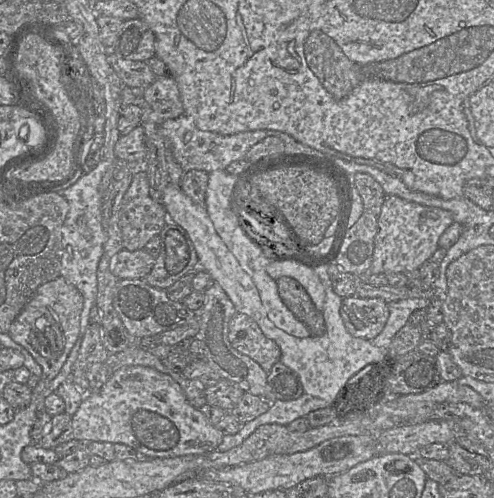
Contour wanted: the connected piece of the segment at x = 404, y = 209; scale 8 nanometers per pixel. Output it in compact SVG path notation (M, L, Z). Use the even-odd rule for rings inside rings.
M386 195L377 217L378 231L374 240L374 252L369 271L373 274L414 273L428 261L439 247L439 239L454 222L450 211L425 206L399 196Z

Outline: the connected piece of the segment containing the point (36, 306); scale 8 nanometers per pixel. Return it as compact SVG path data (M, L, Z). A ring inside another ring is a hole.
M59 276L39 286L11 323L8 335L40 364L41 380L50 382L64 365L78 339L83 306L84 298L81 292Z

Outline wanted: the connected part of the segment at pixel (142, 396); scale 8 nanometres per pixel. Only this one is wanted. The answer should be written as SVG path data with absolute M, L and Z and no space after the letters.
M144 366L122 367L99 391L90 390L71 421L73 439L125 444L149 458L208 454L216 451L223 439L221 431L188 403L173 378Z

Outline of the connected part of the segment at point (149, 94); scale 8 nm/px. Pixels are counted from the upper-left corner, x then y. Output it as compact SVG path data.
M172 76L157 77L150 86L140 91L140 99L150 106L151 120L158 125L168 119L175 119L184 114L180 91Z

